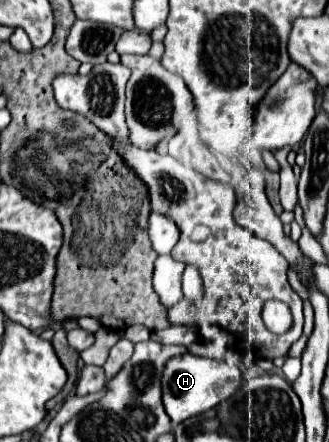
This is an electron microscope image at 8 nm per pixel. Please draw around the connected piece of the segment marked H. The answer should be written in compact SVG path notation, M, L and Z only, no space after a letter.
M183 354L165 366L163 378L163 404L165 410L173 422L173 426L181 424L183 420L191 416L199 416L211 408L215 408L219 402L233 396L243 386L243 374L237 366L231 366L227 362L219 362L215 358L195 356L195 354Z

